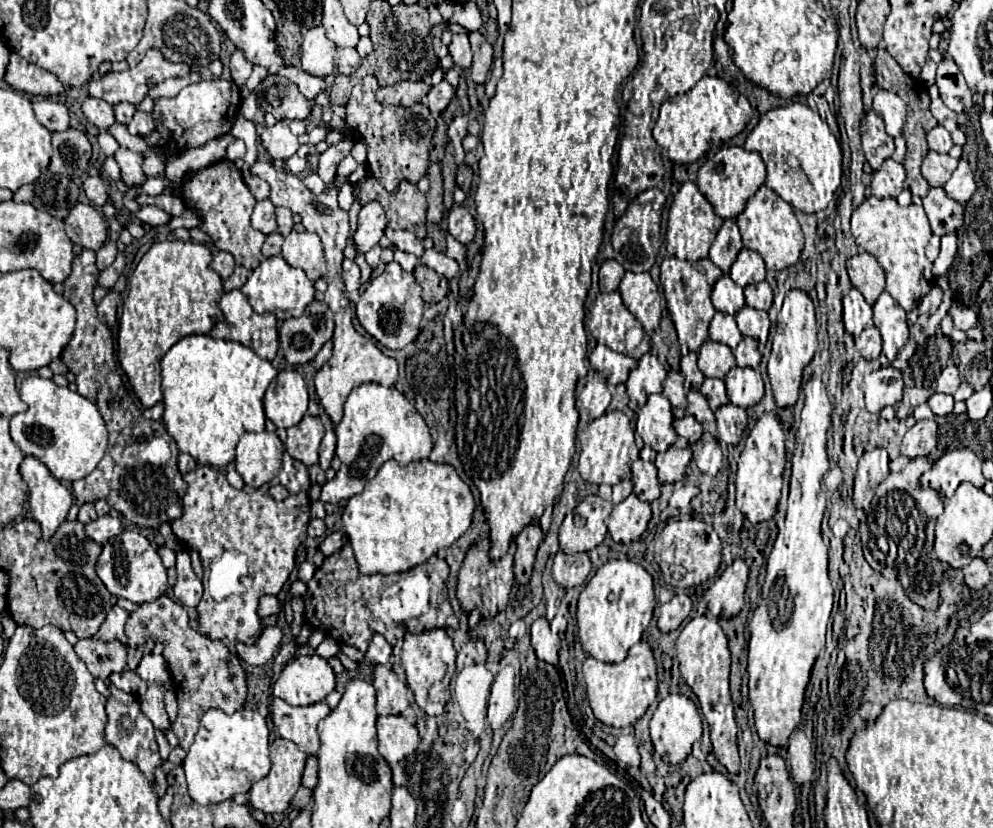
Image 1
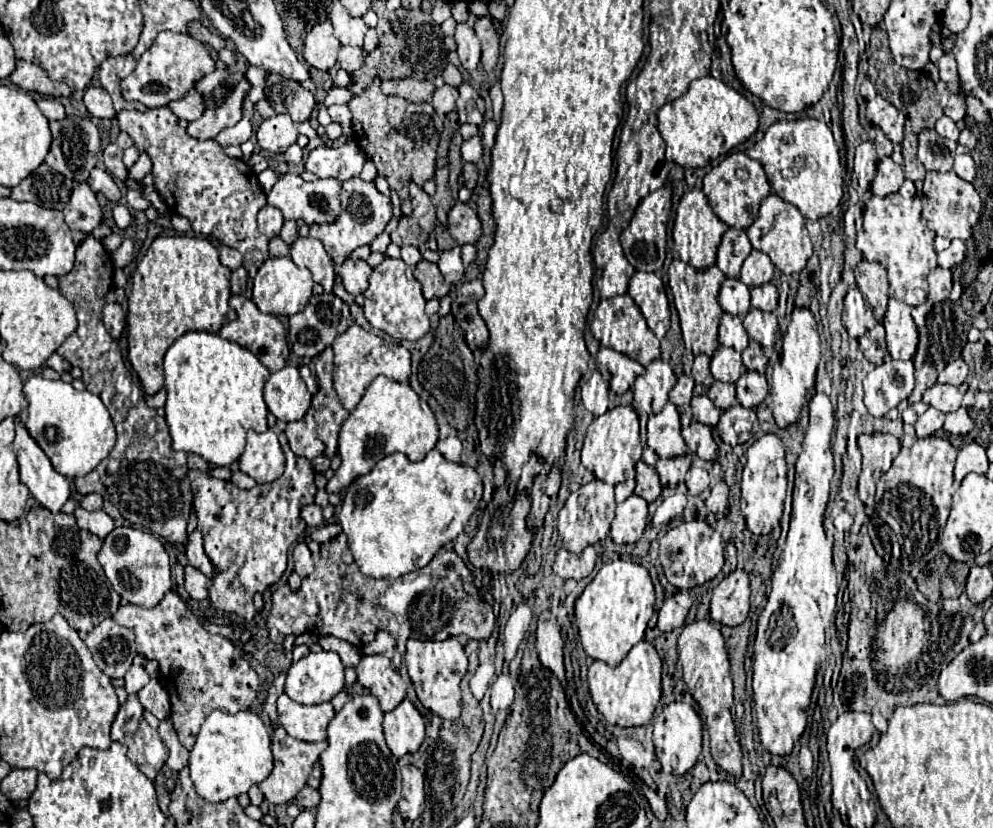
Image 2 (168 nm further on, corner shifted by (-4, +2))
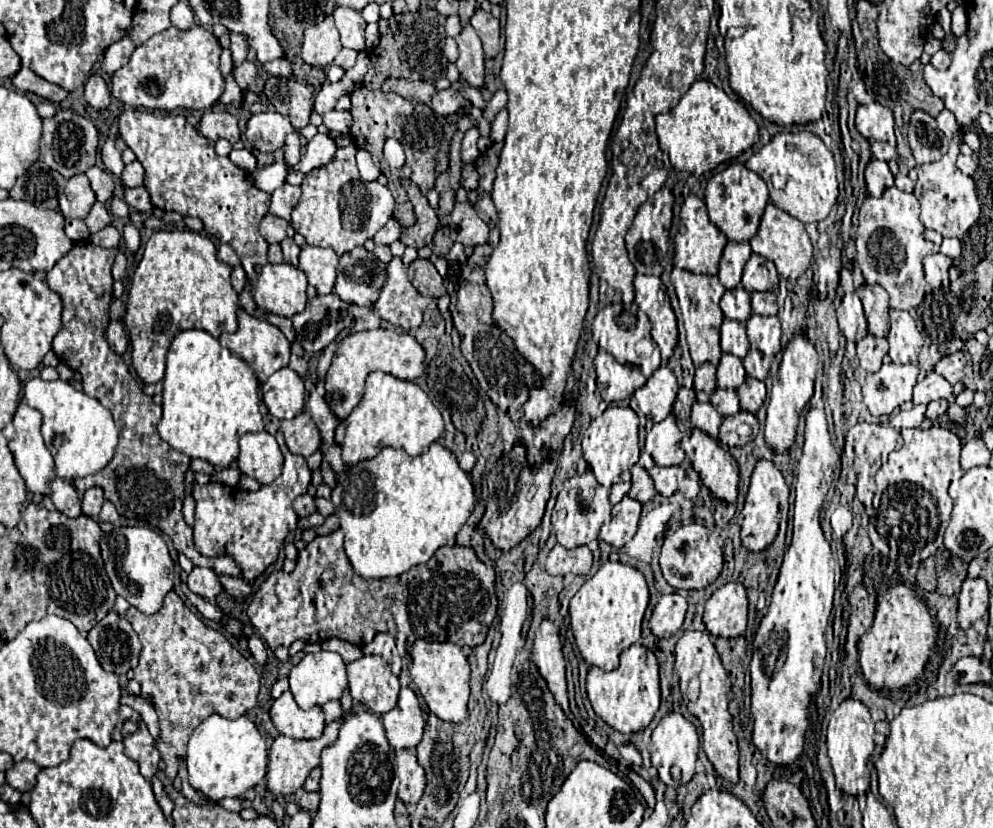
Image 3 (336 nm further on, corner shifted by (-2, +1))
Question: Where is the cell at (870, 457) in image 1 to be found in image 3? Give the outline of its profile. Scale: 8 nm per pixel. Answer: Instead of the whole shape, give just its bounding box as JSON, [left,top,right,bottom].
[852,423,904,513]

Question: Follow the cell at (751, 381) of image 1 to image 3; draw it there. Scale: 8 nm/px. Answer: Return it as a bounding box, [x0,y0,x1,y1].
[738,377,766,413]

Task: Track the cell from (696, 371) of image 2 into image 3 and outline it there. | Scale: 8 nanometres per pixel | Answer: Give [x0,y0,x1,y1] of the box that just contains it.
[694,363,716,403]

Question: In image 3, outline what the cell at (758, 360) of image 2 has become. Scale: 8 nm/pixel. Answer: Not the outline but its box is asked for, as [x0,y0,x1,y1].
[744,347,770,381]

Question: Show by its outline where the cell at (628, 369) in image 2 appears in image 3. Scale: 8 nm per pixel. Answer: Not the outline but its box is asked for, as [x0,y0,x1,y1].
[594,351,646,403]

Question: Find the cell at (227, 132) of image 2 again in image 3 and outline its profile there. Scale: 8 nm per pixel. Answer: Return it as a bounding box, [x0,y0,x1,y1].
[230,149,256,173]

